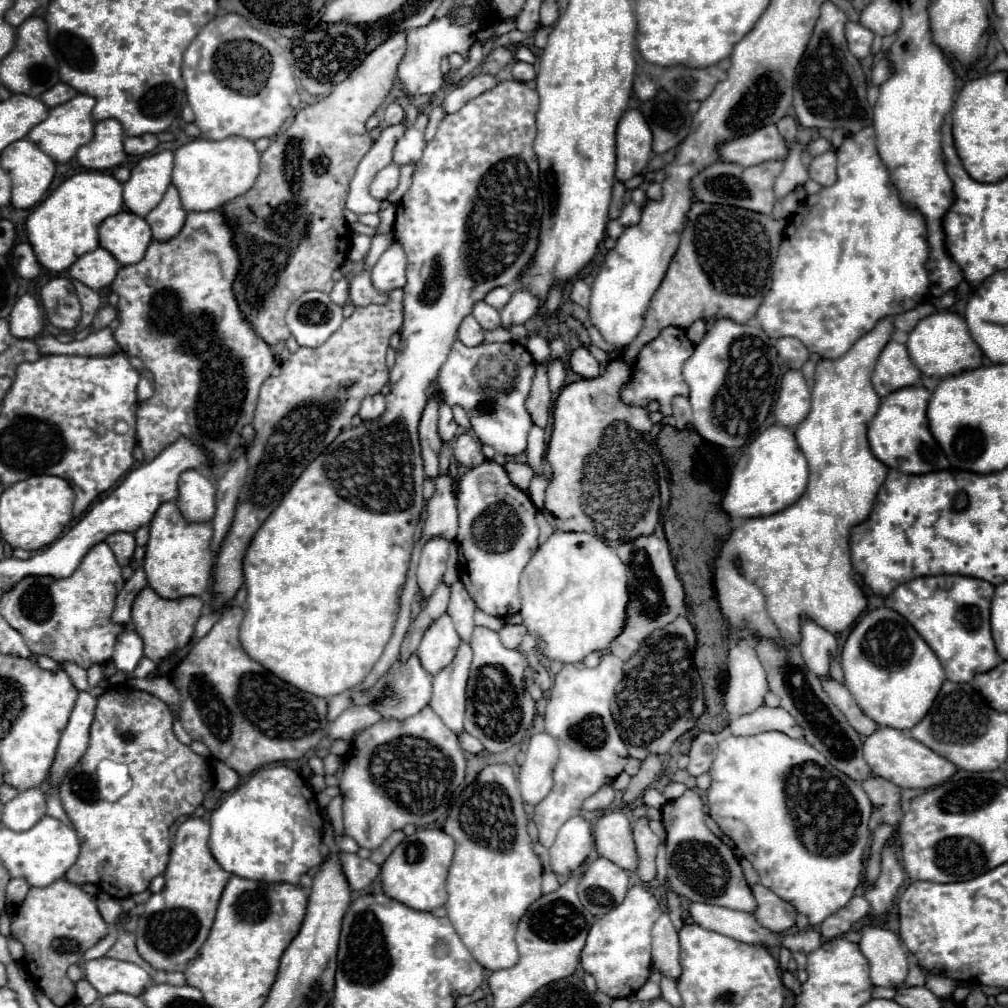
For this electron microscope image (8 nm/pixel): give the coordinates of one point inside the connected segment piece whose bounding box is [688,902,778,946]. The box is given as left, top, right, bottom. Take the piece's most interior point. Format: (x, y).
(741, 926)

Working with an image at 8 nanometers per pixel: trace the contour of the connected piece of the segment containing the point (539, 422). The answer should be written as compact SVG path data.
M538 364L536 366L536 376L532 380L532 390L530 390L530 396L526 400L526 408L528 408L536 426L546 428L548 414L550 414L550 404L552 404L552 392L548 388L546 368L542 364Z

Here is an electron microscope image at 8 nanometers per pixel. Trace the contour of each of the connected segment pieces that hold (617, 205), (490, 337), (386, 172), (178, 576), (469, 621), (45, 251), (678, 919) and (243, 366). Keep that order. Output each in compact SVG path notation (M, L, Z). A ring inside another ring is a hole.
M616 182L614 190L612 190L612 204L610 204L610 218L618 218L620 210L624 206L624 194L626 194L626 186L624 182Z
M496 328L496 330L490 330L484 334L484 342L492 344L492 342L510 342L510 330L506 328Z
M390 164L386 168L382 168L376 178L372 180L370 184L370 194L376 198L376 200L386 200L388 194L392 190L396 190L398 186L398 164Z
M166 502L158 508L154 520L150 522L150 540L146 544L144 572L148 586L162 598L182 598L182 596L202 596L212 584L214 554L210 550L212 528L206 524L190 524L180 514L176 502Z
M458 580L452 584L452 598L448 604L448 614L456 626L456 632L462 640L470 642L470 636L474 632L474 600L470 598L470 594L466 592L464 584Z
M80 172L62 182L38 204L26 220L28 242L38 262L50 272L66 272L78 256L98 248L98 226L104 218L122 210L122 184L104 172Z
M666 882L666 888L668 888L668 914L670 914L676 930L680 930L680 928L684 926L684 922L682 922L682 898L676 896L676 894L670 890L668 882Z
M222 210L188 212L182 228L180 234L166 242L152 240L138 264L120 268L112 282L112 290L118 294L116 312L120 320L114 338L126 354L138 356L154 376L154 396L138 406L136 438L146 460L154 460L158 452L184 434L194 444L208 448L216 462L226 462L240 444L240 430L254 418L258 390L272 374L276 360L270 346L256 336L234 300L232 282L238 276L238 252L234 252L234 240L230 240Z

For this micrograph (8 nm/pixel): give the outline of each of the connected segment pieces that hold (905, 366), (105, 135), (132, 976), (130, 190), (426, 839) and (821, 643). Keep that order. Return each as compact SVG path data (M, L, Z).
M890 340L882 350L872 374L872 386L876 394L884 398L898 388L918 386L918 384L920 384L920 372L910 360L906 346Z
M114 118L96 122L92 142L84 144L76 152L76 160L88 170L110 170L124 162L126 154L122 148L124 130Z
M106 956L82 962L82 978L100 994L126 992L132 996L138 996L150 982L150 976L140 966Z
M170 150L144 156L130 174L130 180L124 184L124 206L138 214L146 216L152 208L158 206L166 188L170 186L174 154Z
M420 828L386 858L382 864L382 888L384 894L414 908L430 912L446 904L446 876L454 856L454 840L440 828Z
M802 622L802 658L810 672L818 678L826 678L830 670L830 660L836 656L836 636L816 626L814 622Z

